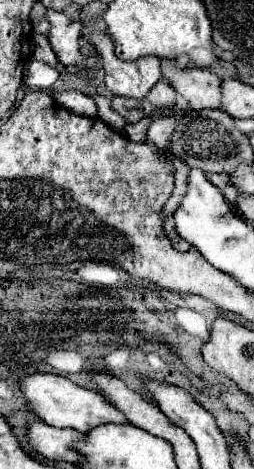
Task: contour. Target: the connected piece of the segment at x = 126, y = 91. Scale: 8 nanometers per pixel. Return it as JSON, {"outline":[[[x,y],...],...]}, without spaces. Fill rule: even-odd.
{"outline":[[[89,34],[89,38],[99,38],[95,42],[103,68],[105,68],[105,86],[125,98],[141,100],[149,94],[149,90],[163,78],[161,60],[159,58],[141,58],[135,62],[123,62],[115,56],[113,44],[109,42],[109,34]]]}

